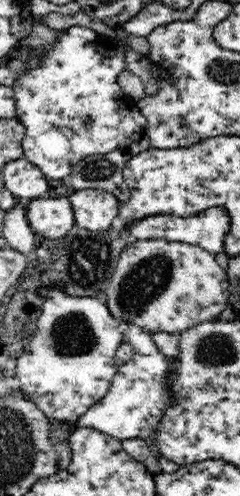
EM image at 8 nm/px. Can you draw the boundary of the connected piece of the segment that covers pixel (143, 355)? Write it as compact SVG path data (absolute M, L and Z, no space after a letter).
M128 324L127 337L134 349L131 360L119 365L110 384L110 390L91 406L75 423L75 427L98 429L120 441L132 438L147 440L154 434L163 418L164 408L170 404L166 378L170 376L170 360L161 354L151 338L152 334L137 325Z

